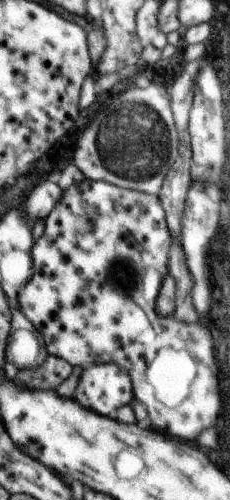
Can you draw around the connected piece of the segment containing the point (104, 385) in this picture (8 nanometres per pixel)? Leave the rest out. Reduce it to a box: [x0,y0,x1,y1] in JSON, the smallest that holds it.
[76,363,135,416]

